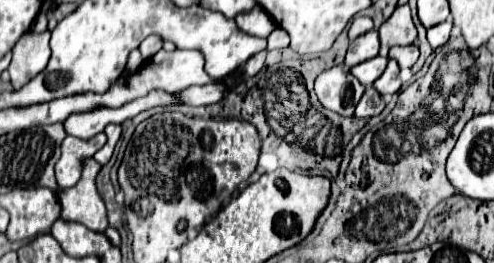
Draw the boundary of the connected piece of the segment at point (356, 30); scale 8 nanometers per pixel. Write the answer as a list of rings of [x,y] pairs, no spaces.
[[[358,16],[358,18],[354,18],[348,36],[350,36],[350,40],[356,40],[358,36],[362,36],[364,32],[370,32],[370,30],[374,30],[372,18],[362,18],[362,16]]]

